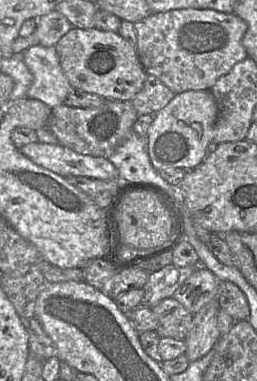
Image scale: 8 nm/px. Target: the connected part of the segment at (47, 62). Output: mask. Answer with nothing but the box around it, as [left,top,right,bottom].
[23,46,75,109]

